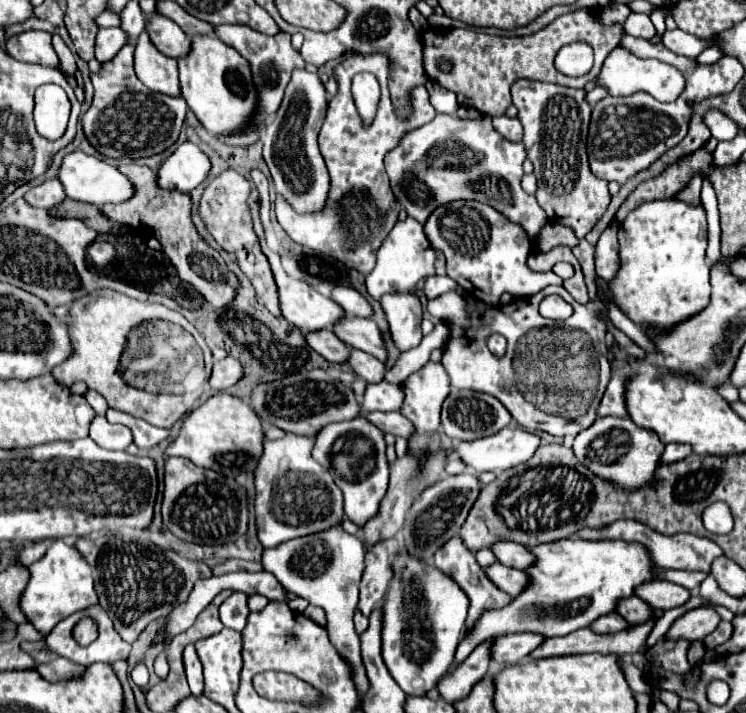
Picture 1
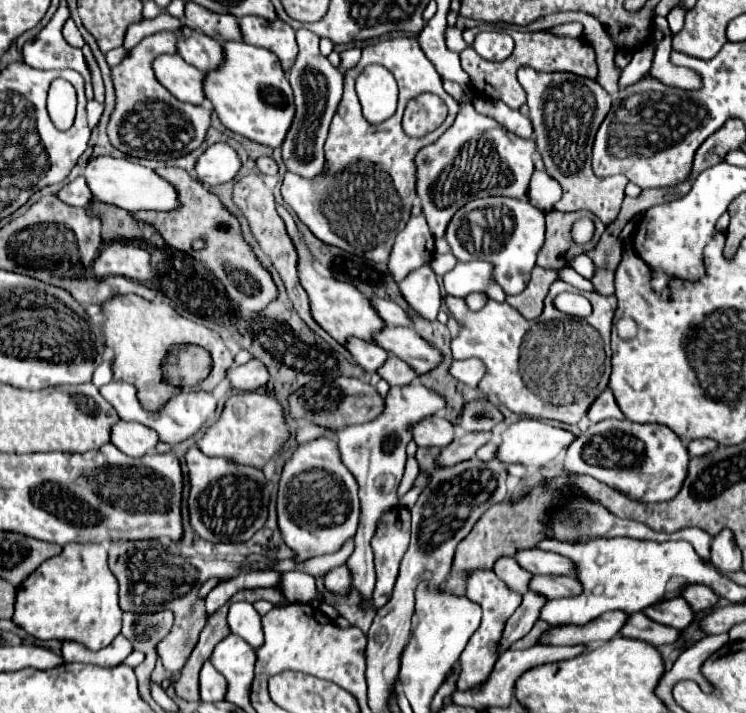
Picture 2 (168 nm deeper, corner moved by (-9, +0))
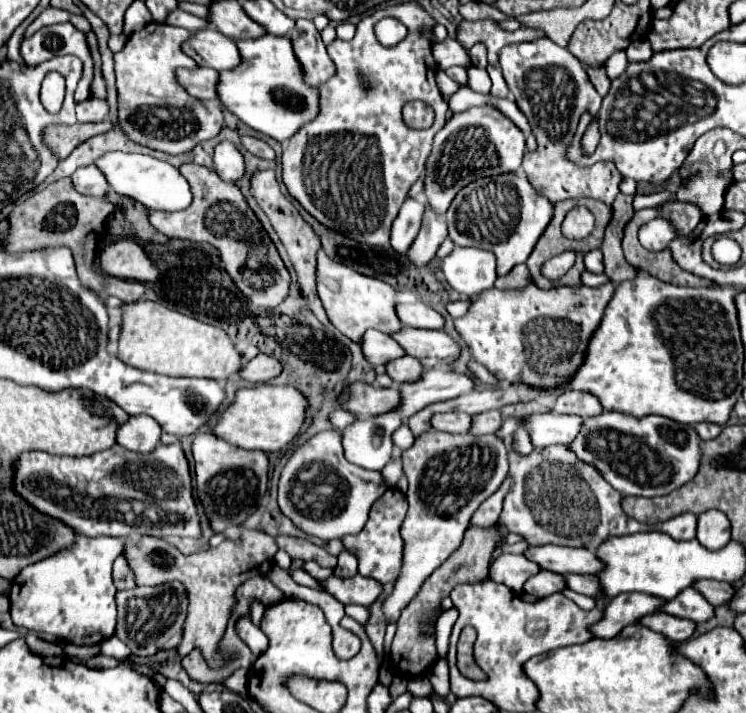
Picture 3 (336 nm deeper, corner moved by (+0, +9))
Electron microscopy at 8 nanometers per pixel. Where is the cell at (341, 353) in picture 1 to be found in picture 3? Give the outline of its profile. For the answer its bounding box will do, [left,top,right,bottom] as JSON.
[362,330,406,366]

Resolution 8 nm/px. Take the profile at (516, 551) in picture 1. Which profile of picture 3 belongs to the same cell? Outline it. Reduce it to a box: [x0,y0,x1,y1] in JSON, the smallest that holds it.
[524,544,604,574]

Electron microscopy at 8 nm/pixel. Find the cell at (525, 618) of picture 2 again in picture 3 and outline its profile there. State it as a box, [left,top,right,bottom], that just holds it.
[524,570,568,596]

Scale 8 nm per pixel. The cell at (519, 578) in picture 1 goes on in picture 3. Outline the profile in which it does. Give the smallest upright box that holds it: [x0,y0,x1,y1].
[566,574,602,596]

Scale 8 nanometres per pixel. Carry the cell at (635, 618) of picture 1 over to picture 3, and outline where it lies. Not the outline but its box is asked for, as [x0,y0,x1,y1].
[662,588,714,622]

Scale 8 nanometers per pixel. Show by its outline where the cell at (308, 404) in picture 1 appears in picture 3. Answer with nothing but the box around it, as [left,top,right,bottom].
[342,382,400,418]

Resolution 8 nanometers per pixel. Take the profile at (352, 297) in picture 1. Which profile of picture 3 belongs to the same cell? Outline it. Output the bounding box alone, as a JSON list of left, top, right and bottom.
[396,304,444,330]

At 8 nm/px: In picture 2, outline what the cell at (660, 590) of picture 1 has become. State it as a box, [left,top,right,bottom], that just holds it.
[681,585,719,611]

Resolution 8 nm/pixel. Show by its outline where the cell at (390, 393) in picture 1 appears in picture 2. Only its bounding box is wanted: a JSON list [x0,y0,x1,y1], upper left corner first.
[335,381,445,611]

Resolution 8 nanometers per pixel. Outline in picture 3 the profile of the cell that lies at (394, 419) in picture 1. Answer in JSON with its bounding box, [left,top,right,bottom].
[432,412,472,434]

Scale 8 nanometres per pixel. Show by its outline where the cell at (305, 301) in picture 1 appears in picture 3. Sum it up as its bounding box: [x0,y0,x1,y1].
[318,252,402,342]

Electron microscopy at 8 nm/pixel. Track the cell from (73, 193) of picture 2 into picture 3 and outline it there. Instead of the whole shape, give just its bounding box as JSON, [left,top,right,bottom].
[72,166,110,198]

